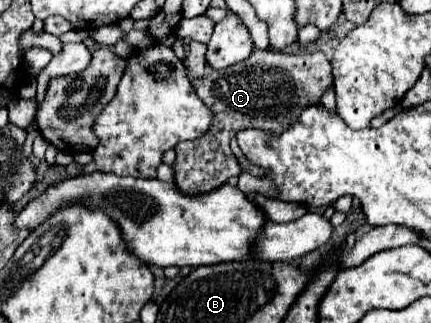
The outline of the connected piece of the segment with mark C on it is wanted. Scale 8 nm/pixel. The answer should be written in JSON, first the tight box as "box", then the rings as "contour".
{"box":[175,41,331,195],"contour":[[[191,41],[189,55],[185,57],[185,69],[191,85],[195,87],[199,99],[213,111],[213,121],[209,131],[193,141],[183,141],[175,147],[175,187],[185,195],[209,193],[229,177],[239,175],[241,167],[229,149],[231,137],[239,129],[257,127],[271,133],[281,133],[287,129],[305,105],[319,103],[323,91],[331,85],[331,65],[323,53],[313,55],[287,55],[281,51],[253,51],[243,63],[227,69],[213,69],[206,59],[207,45]]]}

